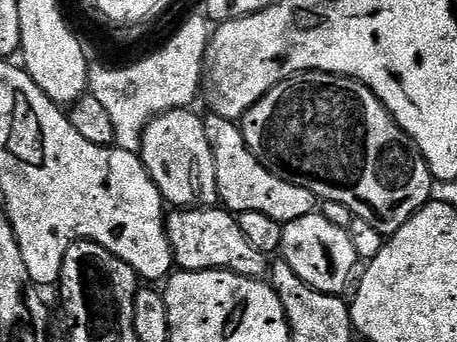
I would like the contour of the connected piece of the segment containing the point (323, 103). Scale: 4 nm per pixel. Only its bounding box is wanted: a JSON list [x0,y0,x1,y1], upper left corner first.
[239,72,435,237]

